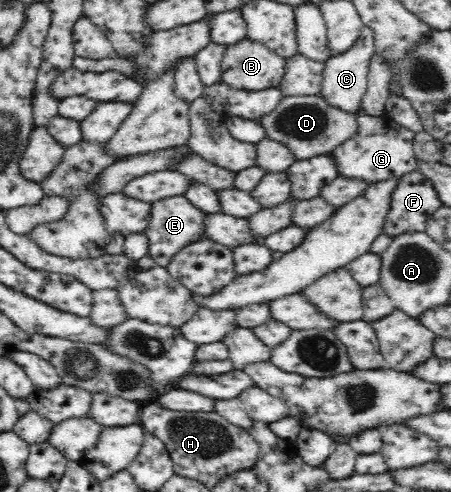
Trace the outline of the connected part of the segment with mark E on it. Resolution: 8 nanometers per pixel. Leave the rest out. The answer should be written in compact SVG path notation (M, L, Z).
M184 195L170 196L162 198L156 202L151 203L151 218L149 226L143 233L148 239L148 252L147 254L153 258L153 261L160 267L166 267L167 264L173 259L175 254L178 254L188 244L200 241L203 238L202 228L205 227L205 213L200 211L199 208L194 207L192 203Z

